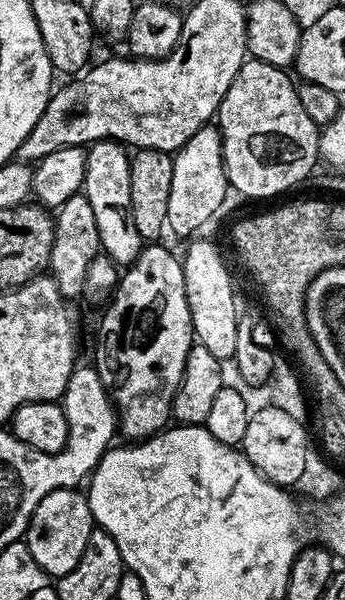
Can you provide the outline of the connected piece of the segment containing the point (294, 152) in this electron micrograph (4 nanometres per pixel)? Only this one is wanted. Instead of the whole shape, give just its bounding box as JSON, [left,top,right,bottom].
[217,57,319,198]

